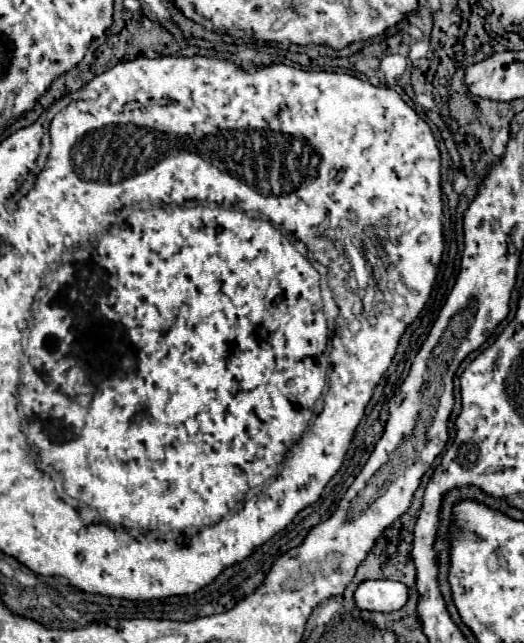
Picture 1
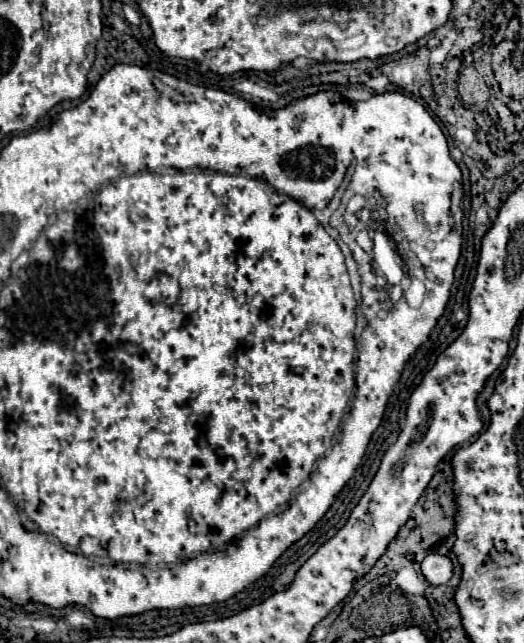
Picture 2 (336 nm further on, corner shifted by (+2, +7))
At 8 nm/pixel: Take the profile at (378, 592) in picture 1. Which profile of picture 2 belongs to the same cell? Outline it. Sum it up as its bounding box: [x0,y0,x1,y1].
[421,554,453,584]

